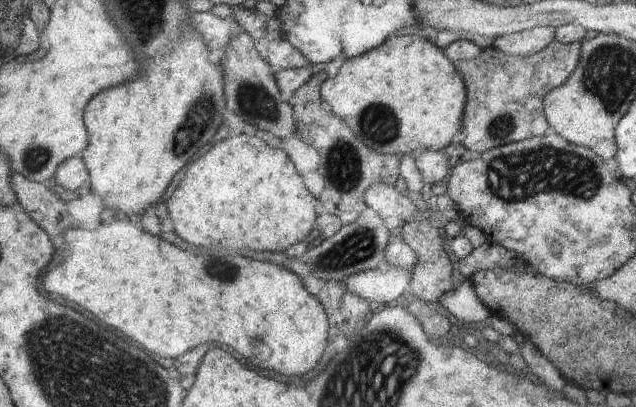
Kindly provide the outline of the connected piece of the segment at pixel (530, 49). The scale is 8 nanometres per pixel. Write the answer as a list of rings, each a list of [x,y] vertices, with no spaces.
[[[538,26],[524,32],[496,37],[492,46],[514,56],[532,56],[556,40],[556,27]]]

